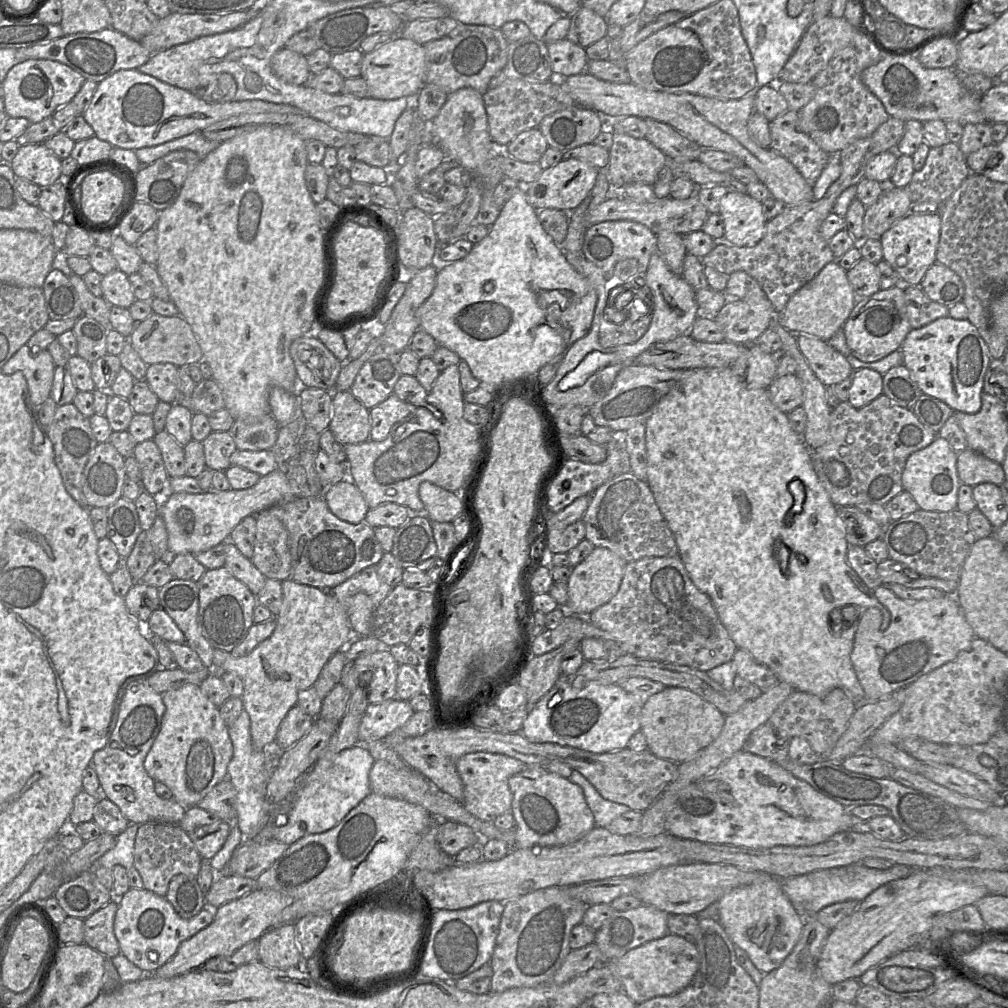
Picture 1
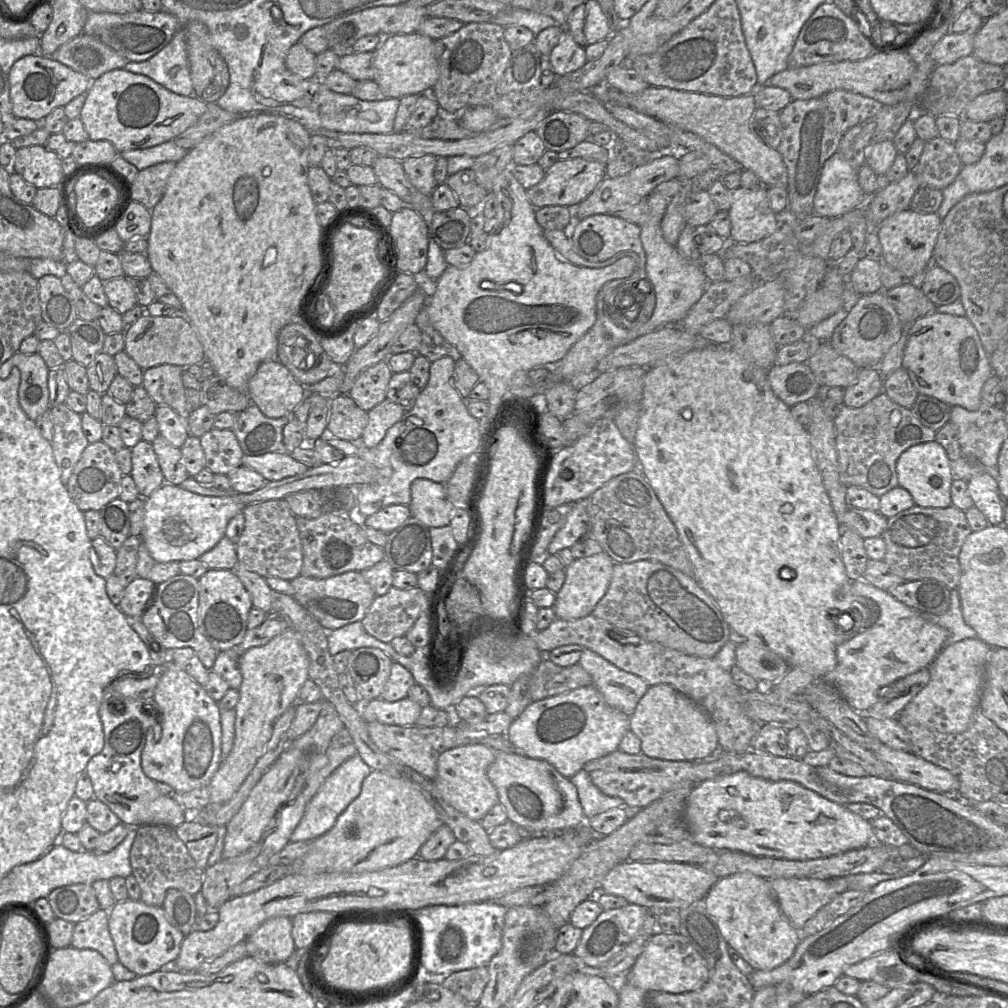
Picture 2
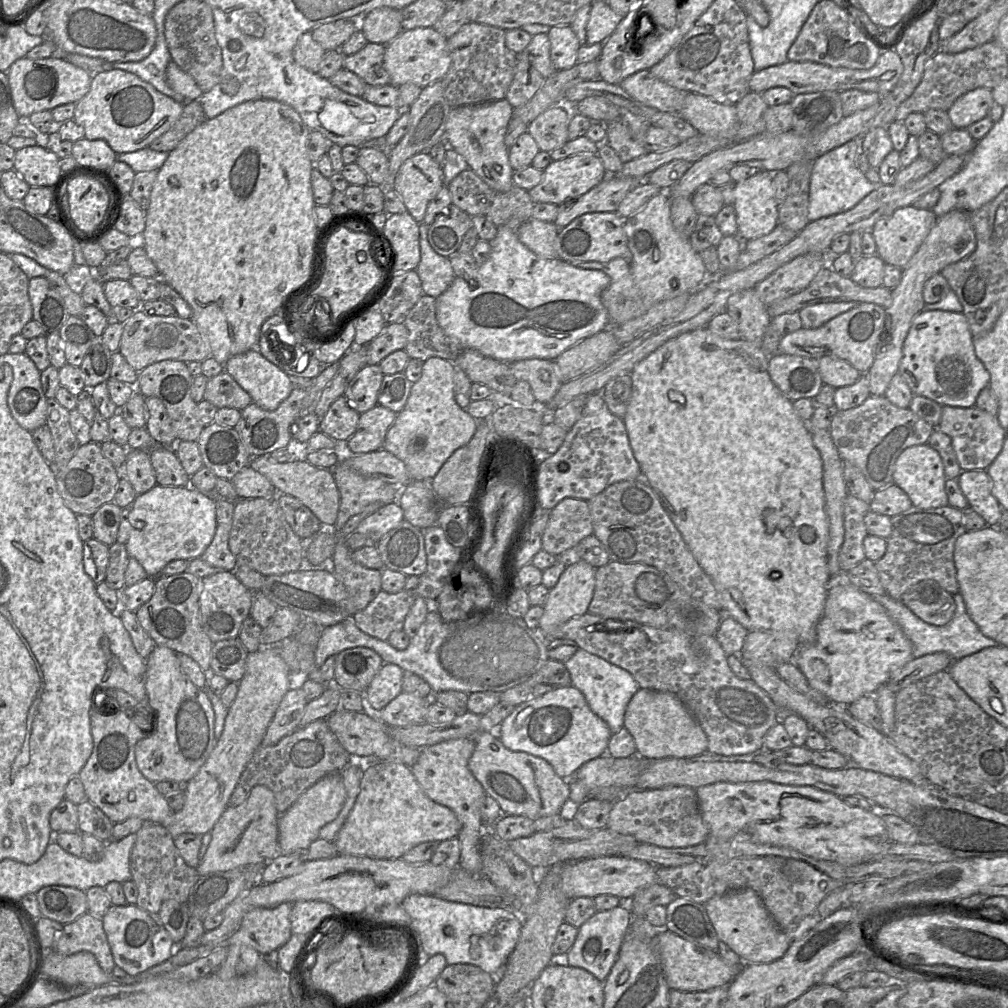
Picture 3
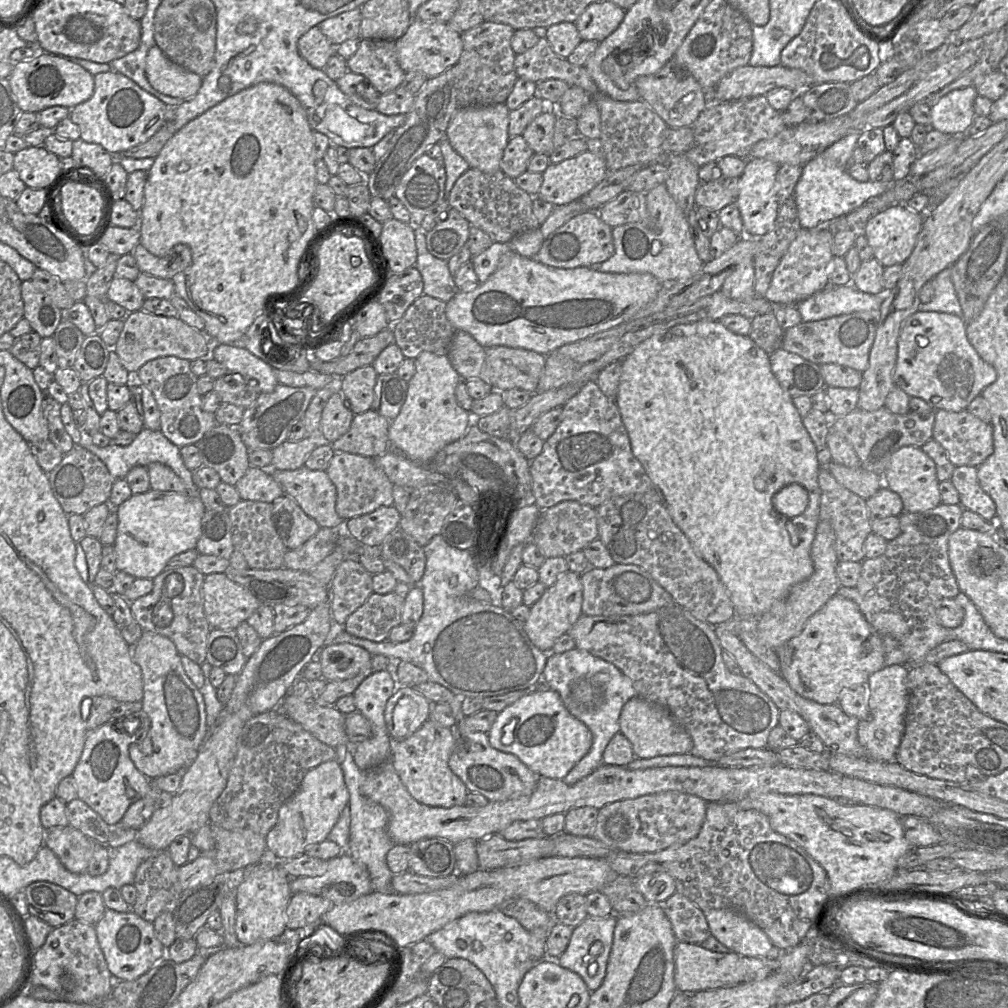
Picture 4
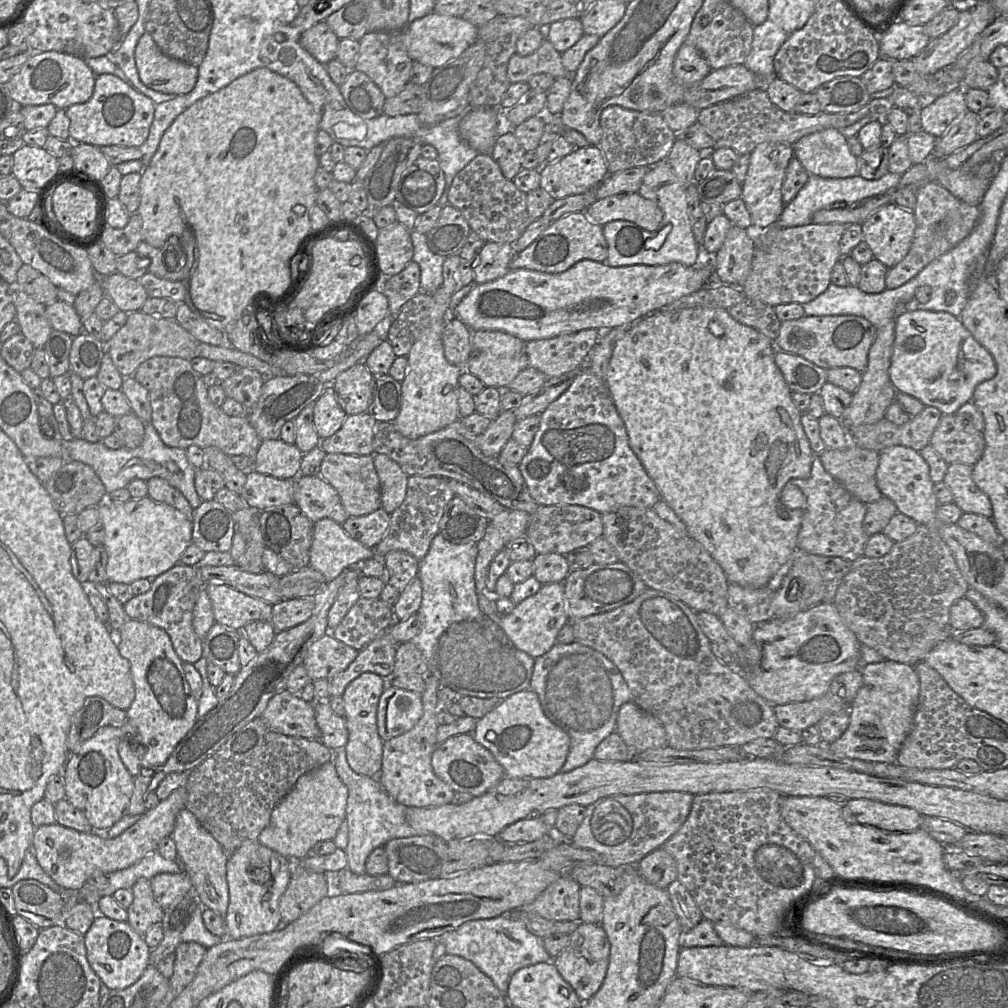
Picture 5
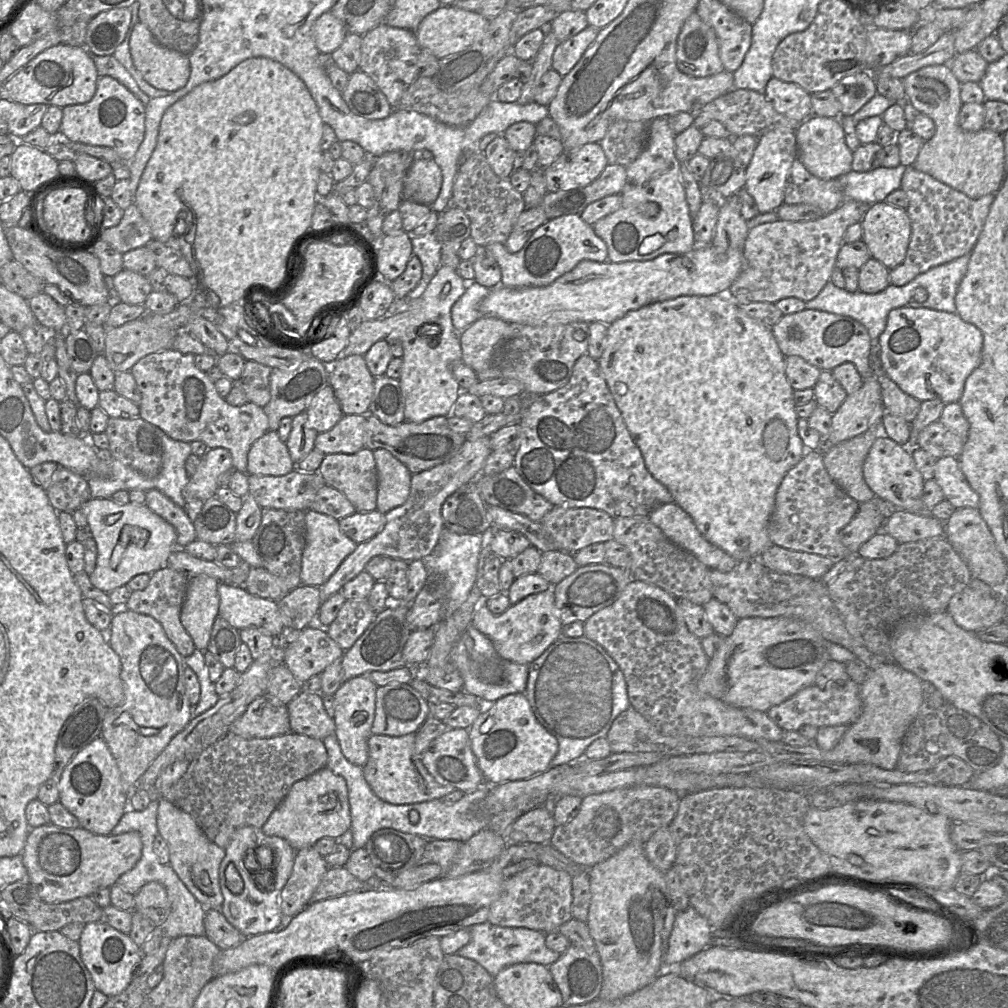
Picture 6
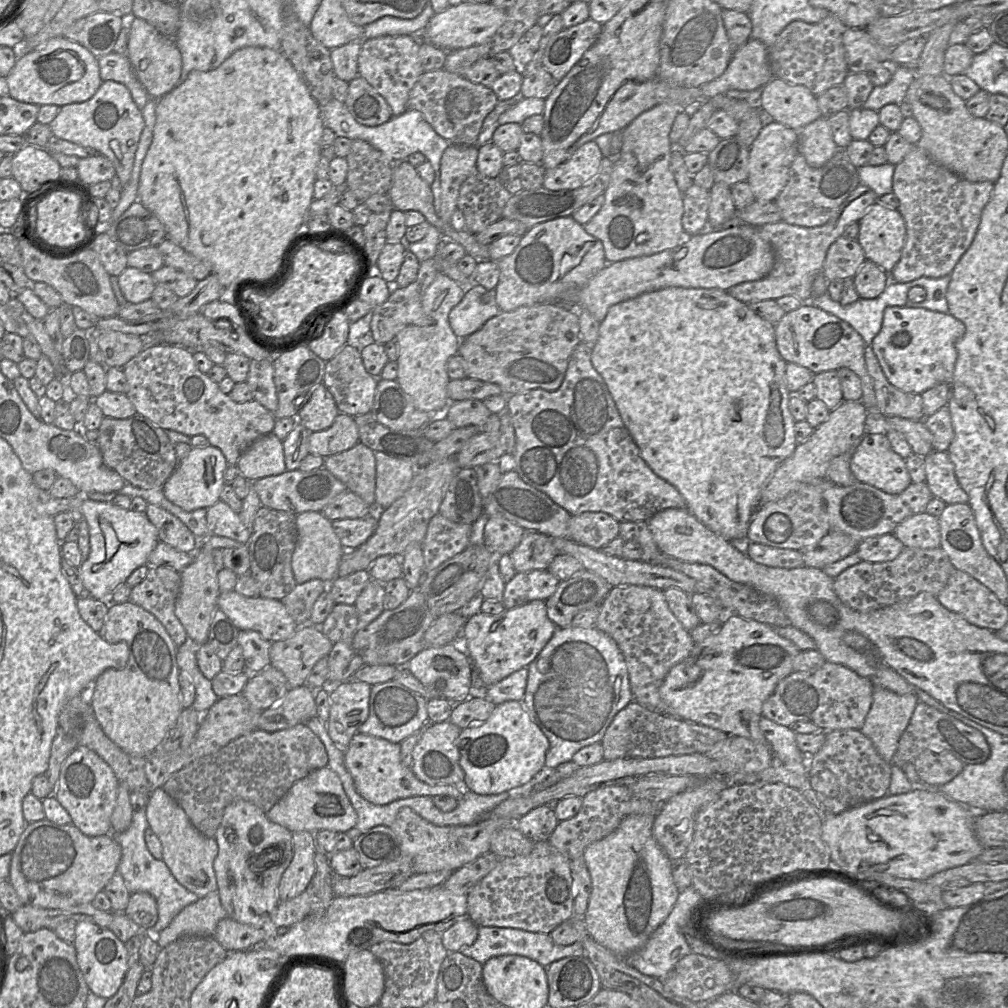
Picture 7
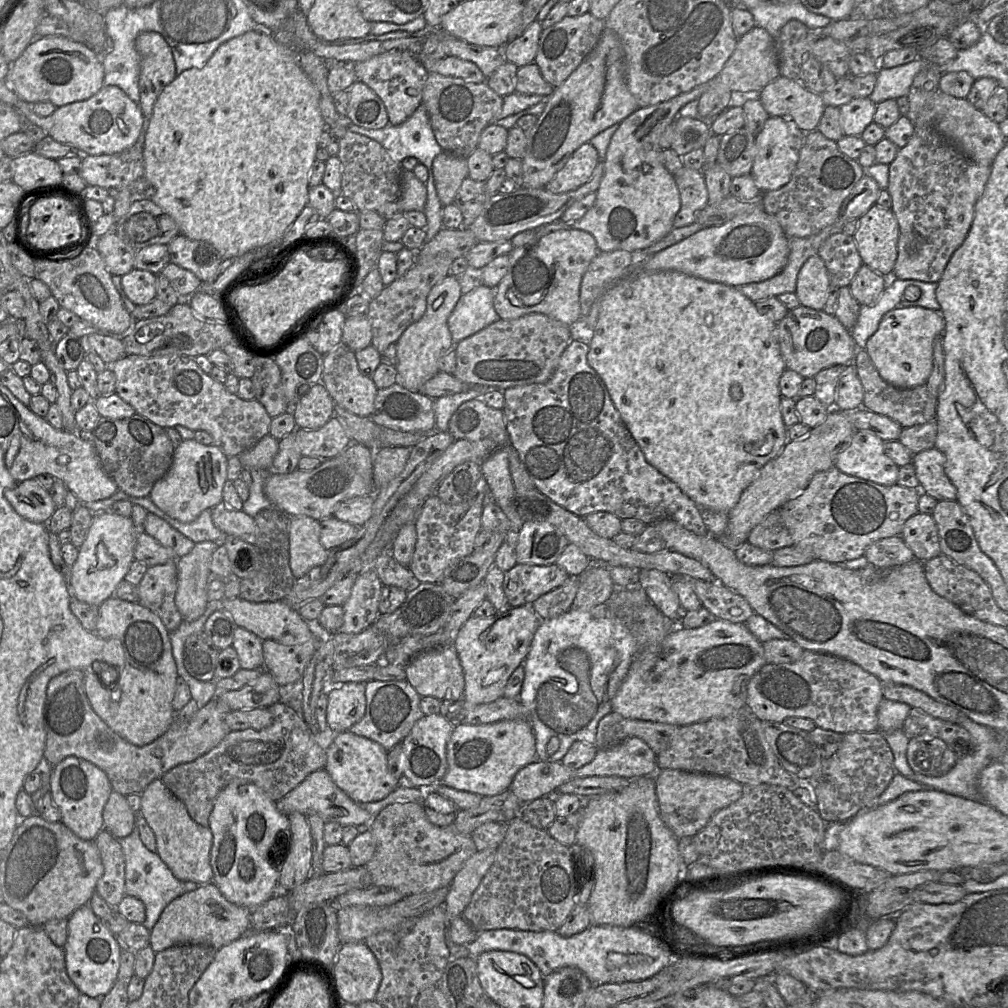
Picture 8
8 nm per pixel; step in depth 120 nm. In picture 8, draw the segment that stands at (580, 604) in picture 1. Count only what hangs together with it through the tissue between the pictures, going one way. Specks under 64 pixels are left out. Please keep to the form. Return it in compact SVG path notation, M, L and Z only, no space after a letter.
M531 605L506 607L490 618L472 615L454 635L453 647L464 672L463 700L468 705L489 703L503 697L507 681L526 659L541 620Z

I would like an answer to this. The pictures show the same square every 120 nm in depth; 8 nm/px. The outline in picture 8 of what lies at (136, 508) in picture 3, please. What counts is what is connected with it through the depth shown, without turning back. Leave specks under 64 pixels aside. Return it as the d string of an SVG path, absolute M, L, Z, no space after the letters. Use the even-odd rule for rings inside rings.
M35 478L15 484L6 491L5 499L16 514L34 524L46 525L56 510L49 492ZM112 512L94 514L88 535L71 567L72 598L100 606L114 595L117 586L124 580L131 563L135 560L134 549L139 530L131 517L123 517Z

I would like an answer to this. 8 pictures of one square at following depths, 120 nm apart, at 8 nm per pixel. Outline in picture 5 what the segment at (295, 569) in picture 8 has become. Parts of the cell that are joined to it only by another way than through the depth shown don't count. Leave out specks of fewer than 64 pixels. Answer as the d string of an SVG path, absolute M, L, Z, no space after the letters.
M322 518L314 523L309 566L321 572L327 582L344 569L372 558L375 558L374 549L350 537L335 520Z

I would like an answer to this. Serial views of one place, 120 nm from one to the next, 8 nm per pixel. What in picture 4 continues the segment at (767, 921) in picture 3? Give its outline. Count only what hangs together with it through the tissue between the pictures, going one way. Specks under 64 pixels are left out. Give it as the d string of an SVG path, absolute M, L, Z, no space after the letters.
M722 908L703 912L711 934L731 951L748 957L767 957L776 953L765 932L738 911Z

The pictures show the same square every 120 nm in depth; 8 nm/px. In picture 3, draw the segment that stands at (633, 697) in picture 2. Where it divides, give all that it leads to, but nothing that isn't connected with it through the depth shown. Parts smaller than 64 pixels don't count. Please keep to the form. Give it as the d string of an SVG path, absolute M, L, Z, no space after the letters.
M579 649L564 665L570 673L572 686L583 693L591 710L607 723L612 735L624 728L627 705L640 689L634 677L627 670L583 649Z

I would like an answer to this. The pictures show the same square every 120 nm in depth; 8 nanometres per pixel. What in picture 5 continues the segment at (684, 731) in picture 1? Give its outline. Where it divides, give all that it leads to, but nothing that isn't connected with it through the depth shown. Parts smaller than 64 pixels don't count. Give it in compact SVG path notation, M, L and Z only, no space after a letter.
M633 701L624 703L618 713L616 732L633 753L668 745L662 723Z

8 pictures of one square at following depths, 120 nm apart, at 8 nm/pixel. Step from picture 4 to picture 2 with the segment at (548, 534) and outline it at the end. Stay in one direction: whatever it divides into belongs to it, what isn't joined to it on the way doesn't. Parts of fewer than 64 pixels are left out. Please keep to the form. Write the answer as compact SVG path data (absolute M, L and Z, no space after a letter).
M583 503L564 504L571 505L564 525L557 531L551 543L548 546L547 553L555 555L560 550L571 548L579 539L588 534L588 515Z

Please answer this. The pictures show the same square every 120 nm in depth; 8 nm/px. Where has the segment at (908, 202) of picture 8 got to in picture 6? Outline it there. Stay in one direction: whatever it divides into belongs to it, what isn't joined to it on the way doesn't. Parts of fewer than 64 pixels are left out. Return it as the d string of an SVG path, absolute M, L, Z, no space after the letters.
M913 166L906 167L901 180L909 205L911 237L903 262L889 272L890 284L903 286L929 269L971 253L994 201L995 194L972 199Z

